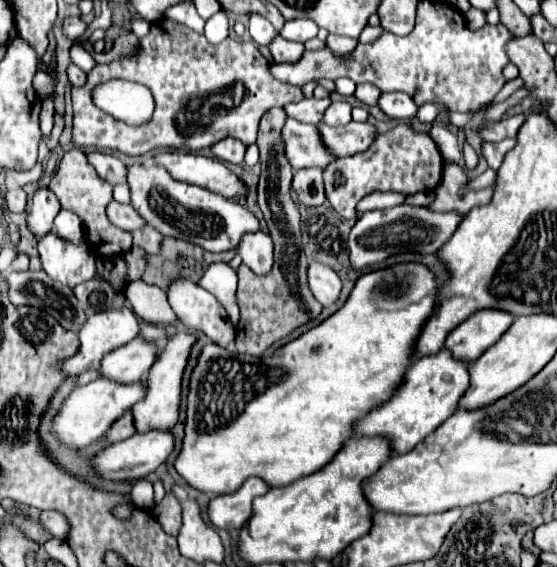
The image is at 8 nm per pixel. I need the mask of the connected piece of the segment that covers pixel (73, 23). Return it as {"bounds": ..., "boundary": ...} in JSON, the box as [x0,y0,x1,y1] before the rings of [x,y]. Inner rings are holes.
{"bounds":[64,18,88,40],"boundary":[[[68,18],[68,20],[64,22],[64,32],[66,32],[66,36],[68,36],[70,40],[76,40],[78,36],[86,34],[86,30],[88,30],[88,24],[86,24],[82,18]]]}

